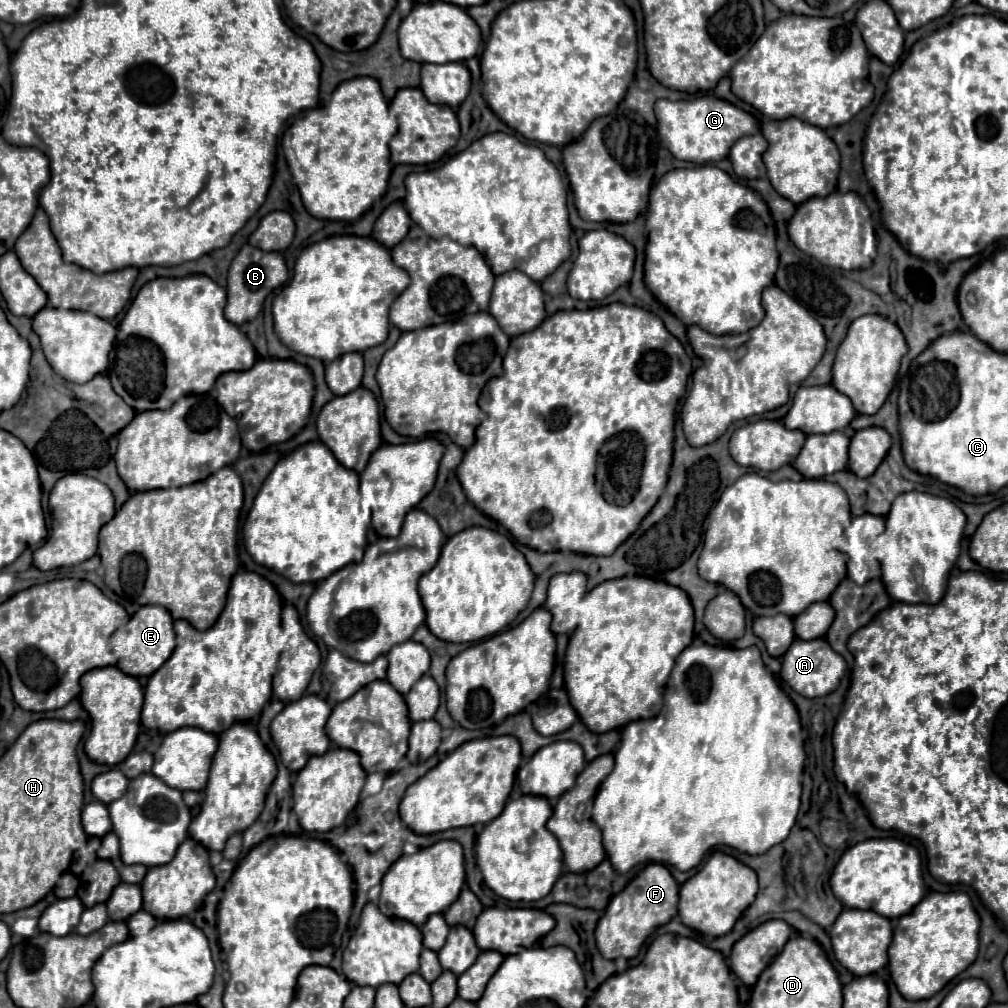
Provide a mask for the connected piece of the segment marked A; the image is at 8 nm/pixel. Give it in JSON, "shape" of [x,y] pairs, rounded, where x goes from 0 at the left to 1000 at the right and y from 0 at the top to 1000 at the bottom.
{"shape":[[[790,633],[786,637],[786,641],[782,643],[782,647],[776,653],[776,665],[774,665],[774,673],[792,688],[800,690],[800,692],[812,692],[812,690],[819,690],[825,685],[829,685],[829,681],[833,679],[833,673],[839,665],[839,657],[833,649],[829,649],[821,637],[817,633],[810,633],[810,635],[794,635]]]}

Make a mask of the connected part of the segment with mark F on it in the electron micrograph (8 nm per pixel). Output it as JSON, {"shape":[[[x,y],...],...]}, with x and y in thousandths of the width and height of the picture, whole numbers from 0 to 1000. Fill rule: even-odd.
{"shape":[[[645,855],[615,887],[607,889],[601,905],[597,907],[591,919],[593,942],[603,952],[609,952],[613,948],[629,950],[635,944],[639,933],[645,929],[645,925],[651,919],[667,913],[667,909],[671,909],[673,905],[671,897],[673,897],[673,877],[669,875],[665,863],[659,857]]]}

